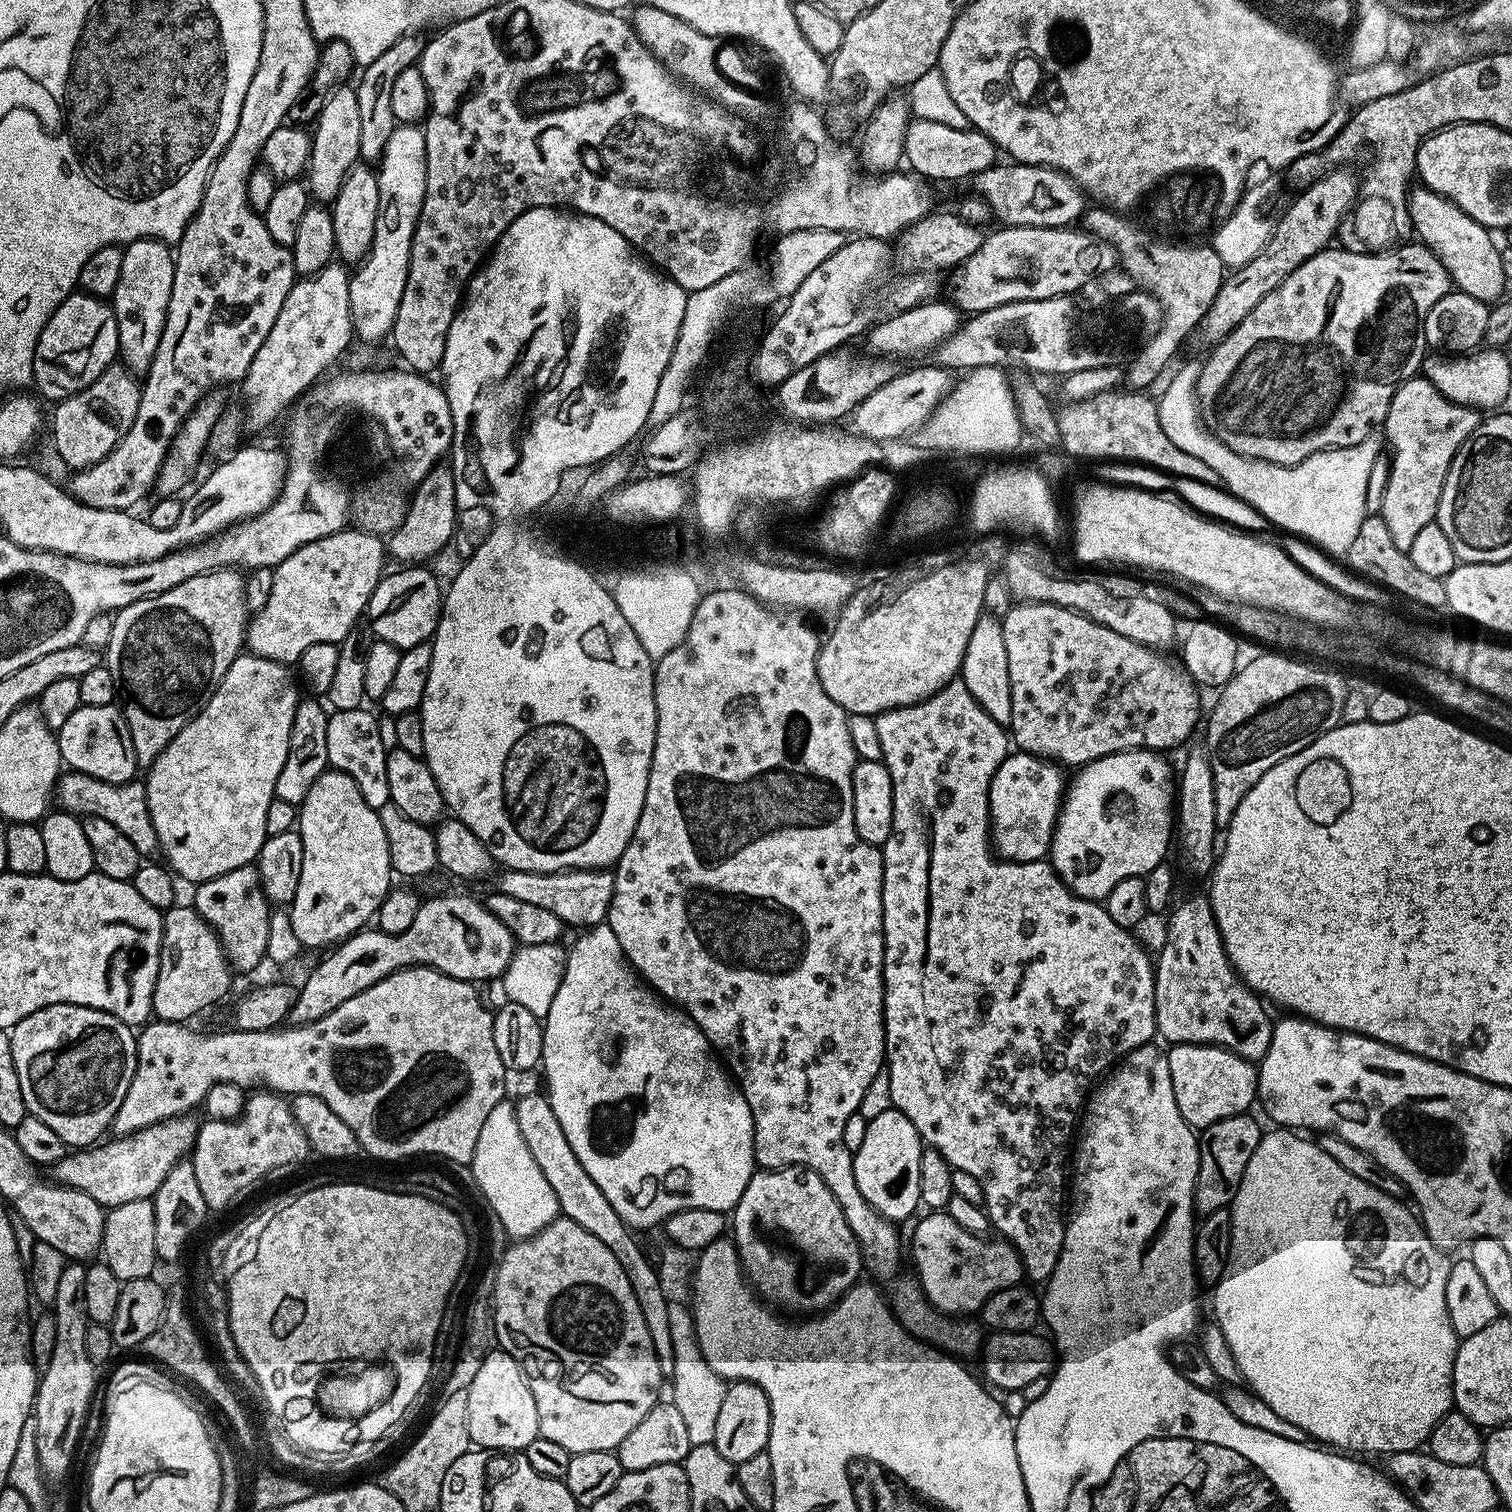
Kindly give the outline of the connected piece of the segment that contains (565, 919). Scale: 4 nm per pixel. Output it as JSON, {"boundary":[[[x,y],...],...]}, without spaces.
{"boundary":[[[570,868],[566,872],[504,870],[501,873],[499,892],[550,910],[550,914],[554,914],[554,918],[558,918],[566,926],[572,927],[573,924],[576,930],[587,930],[608,919],[616,881],[611,871],[603,868]]]}

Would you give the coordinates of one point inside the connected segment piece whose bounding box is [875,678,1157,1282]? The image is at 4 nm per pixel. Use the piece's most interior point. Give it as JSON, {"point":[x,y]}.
{"point":[1005,994]}

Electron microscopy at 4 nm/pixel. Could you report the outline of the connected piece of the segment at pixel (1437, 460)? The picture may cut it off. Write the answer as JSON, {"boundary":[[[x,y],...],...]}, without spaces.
{"boundary":[[[1420,374],[1405,380],[1394,394],[1382,425],[1382,436],[1387,447],[1389,444],[1396,453],[1388,468],[1388,481],[1380,496],[1378,515],[1383,518],[1398,550],[1408,552],[1422,526],[1435,521],[1438,498],[1442,498],[1442,486],[1446,482],[1450,462],[1462,442],[1474,434],[1481,419],[1477,409],[1448,400]]]}

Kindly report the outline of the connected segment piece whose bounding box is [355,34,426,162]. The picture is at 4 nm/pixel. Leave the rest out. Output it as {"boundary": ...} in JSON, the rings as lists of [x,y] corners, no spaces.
{"boundary":[[[409,34],[398,38],[388,50],[385,50],[374,62],[362,68],[360,84],[355,85],[358,94],[358,114],[361,130],[358,133],[360,143],[360,160],[364,162],[379,161],[386,150],[386,142],[390,142],[390,134],[398,126],[394,118],[394,110],[390,110],[390,93],[394,90],[394,78],[402,74],[402,70],[413,67],[424,52],[425,37],[420,34]]]}

